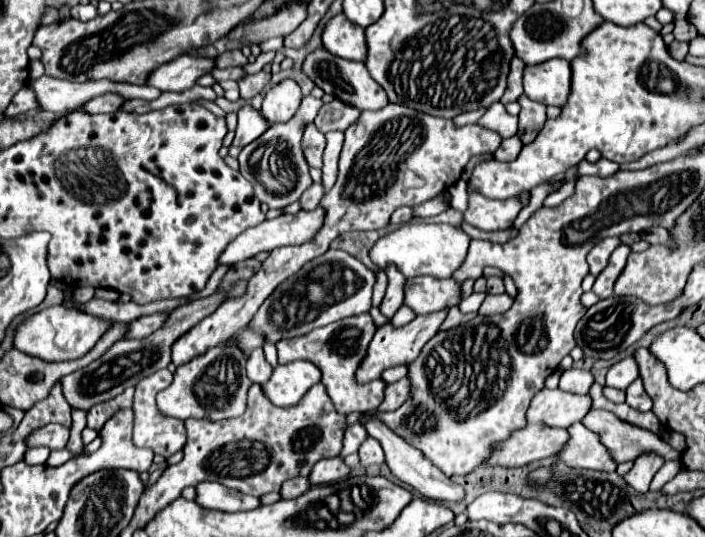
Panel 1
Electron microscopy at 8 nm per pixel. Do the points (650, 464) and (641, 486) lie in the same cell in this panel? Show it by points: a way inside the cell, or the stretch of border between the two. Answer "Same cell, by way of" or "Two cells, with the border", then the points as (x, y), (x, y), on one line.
Same cell, by way of (640, 475)

